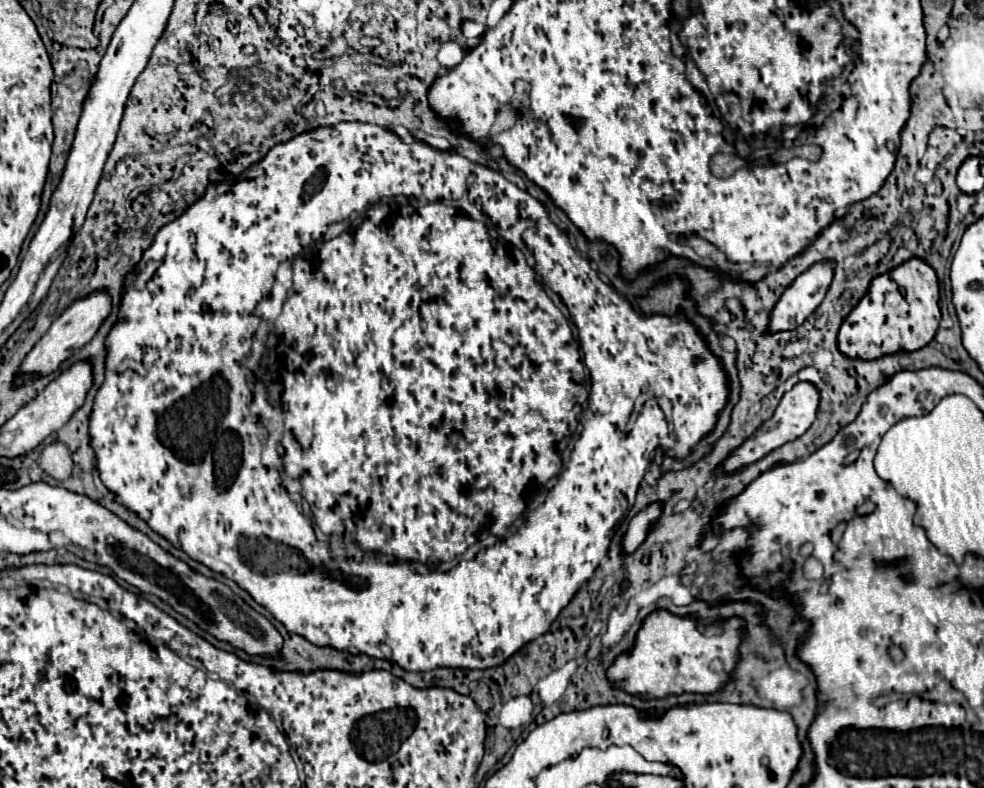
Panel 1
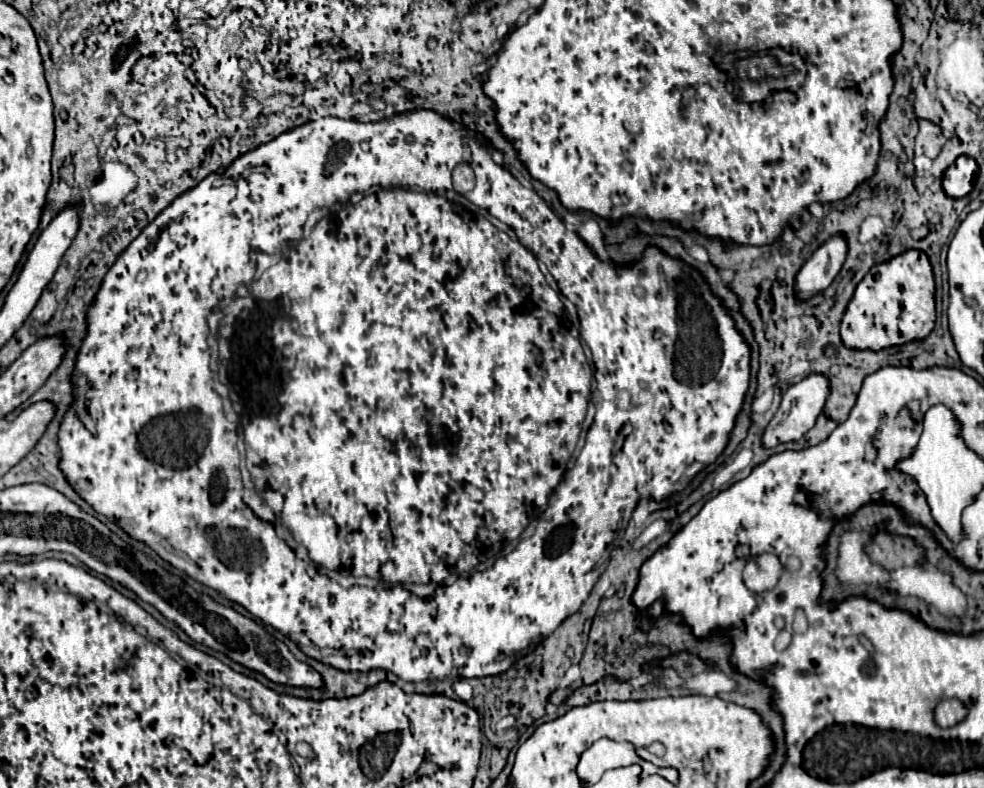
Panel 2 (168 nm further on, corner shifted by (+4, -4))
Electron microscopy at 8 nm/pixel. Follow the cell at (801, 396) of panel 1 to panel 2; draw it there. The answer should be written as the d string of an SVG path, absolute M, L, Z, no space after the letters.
M811 373L805 379L801 379L799 383L791 385L781 399L781 405L775 413L775 417L771 419L771 423L767 425L765 433L763 433L763 445L765 447L775 447L779 443L787 443L787 441L799 441L817 421L825 401L829 395L829 379L823 373Z

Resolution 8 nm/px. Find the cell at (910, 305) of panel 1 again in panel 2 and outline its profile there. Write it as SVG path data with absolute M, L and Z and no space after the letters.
M907 251L873 269L857 285L841 321L843 343L851 349L885 349L915 339L925 339L935 325L935 281L929 257L923 251Z

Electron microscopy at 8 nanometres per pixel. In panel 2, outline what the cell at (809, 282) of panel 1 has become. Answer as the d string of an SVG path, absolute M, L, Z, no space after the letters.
M841 233L821 243L819 249L809 257L809 261L803 265L803 269L797 275L797 283L795 283L797 297L807 299L827 289L835 279L835 275L839 273L841 265L845 263L847 251L849 247Z

